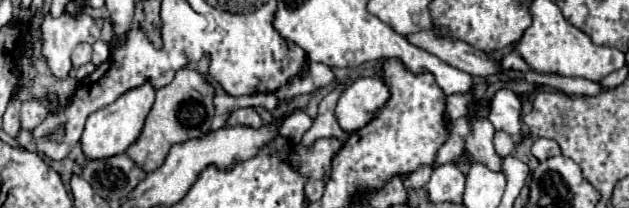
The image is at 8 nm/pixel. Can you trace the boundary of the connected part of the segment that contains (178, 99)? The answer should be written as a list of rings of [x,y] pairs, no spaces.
[[[180,69],[172,83],[164,85],[162,89],[156,91],[156,101],[146,117],[146,123],[140,131],[140,137],[132,147],[128,147],[126,155],[146,173],[156,171],[170,147],[174,143],[182,143],[192,137],[200,137],[210,129],[210,123],[214,119],[214,83],[210,83],[202,73],[192,71],[192,69]]]

